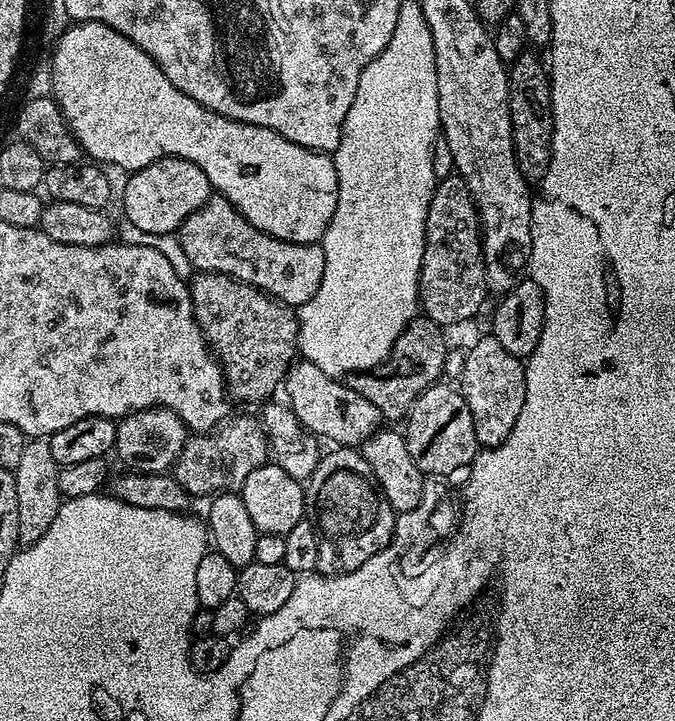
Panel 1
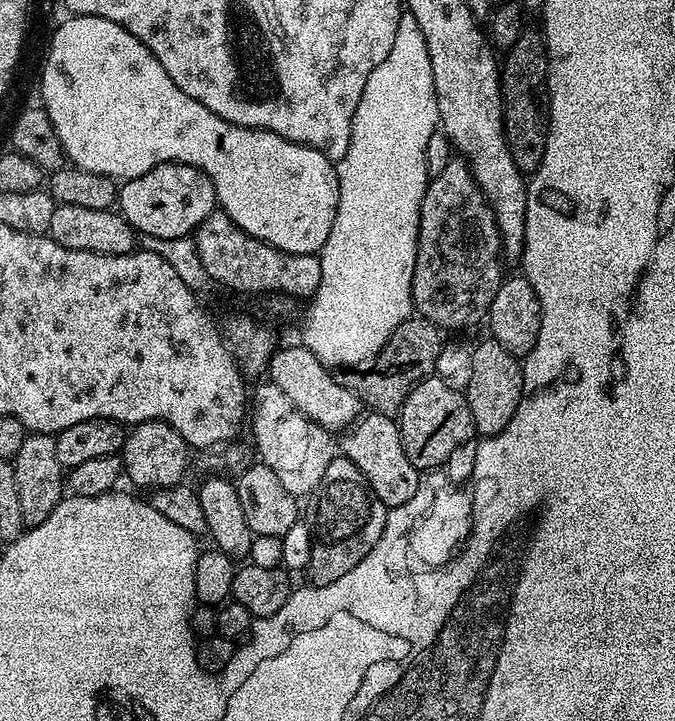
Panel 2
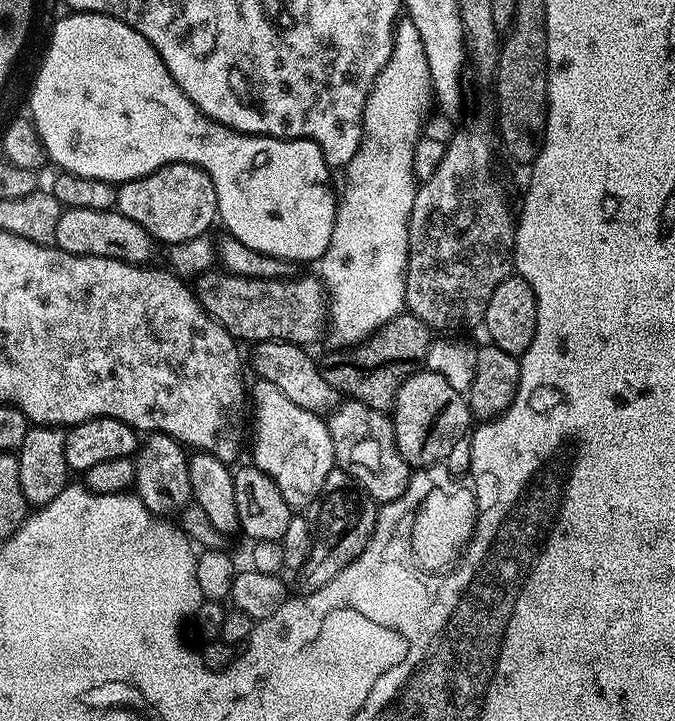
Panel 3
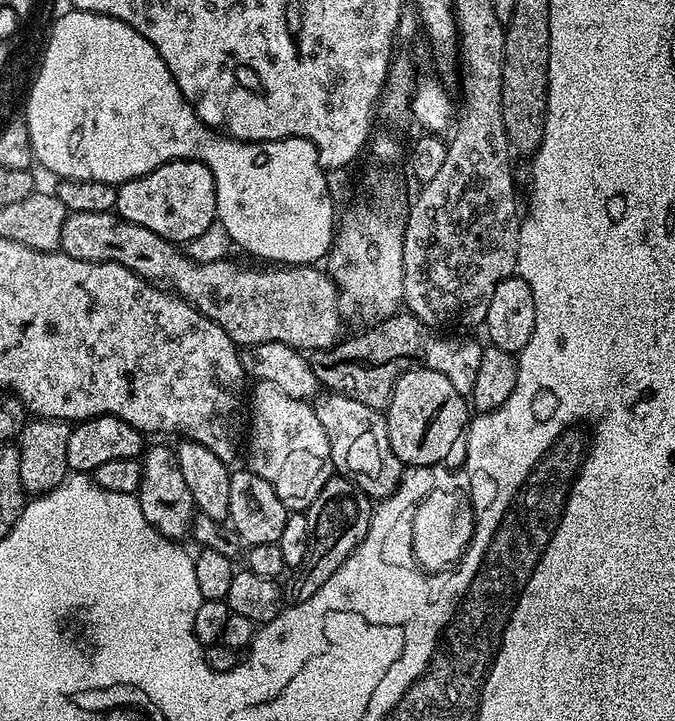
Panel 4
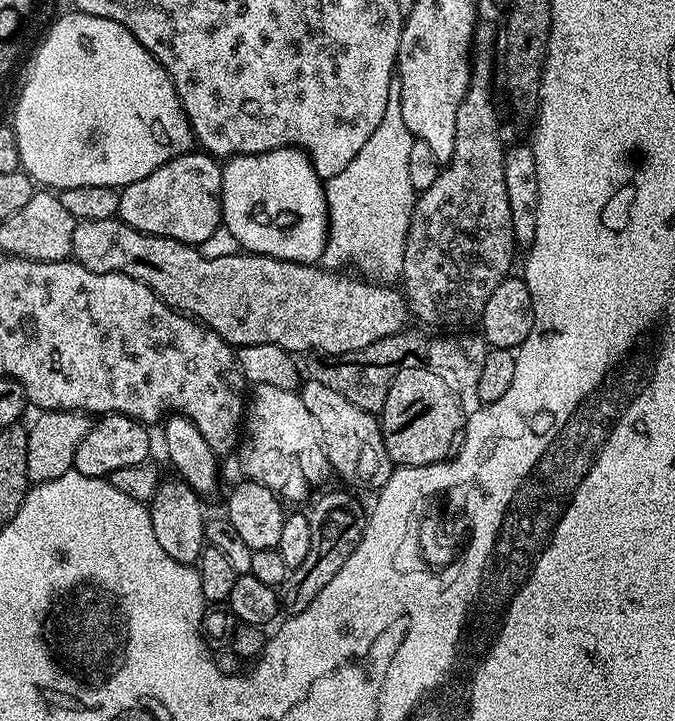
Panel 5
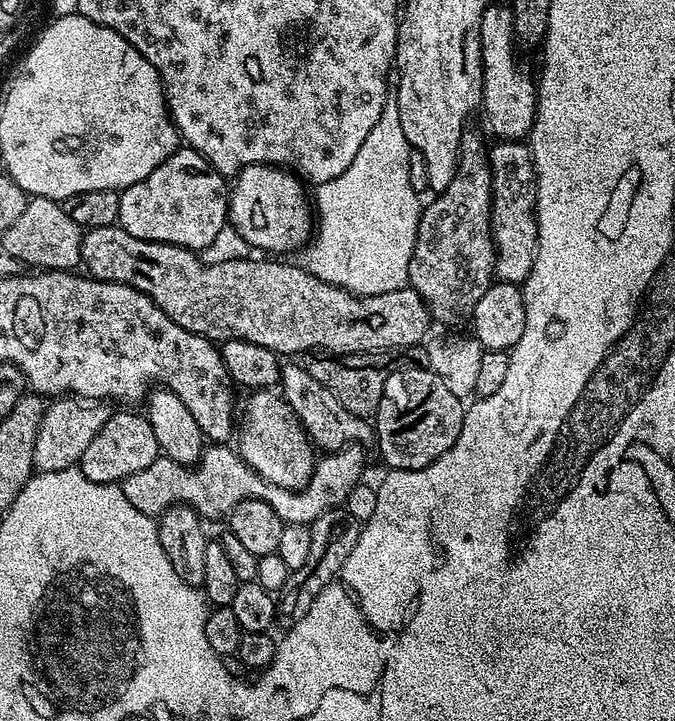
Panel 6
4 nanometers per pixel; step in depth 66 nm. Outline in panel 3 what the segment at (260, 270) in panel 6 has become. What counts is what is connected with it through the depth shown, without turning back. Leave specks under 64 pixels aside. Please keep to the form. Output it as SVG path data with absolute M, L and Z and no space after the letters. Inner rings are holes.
M64 208L58 218L55 247L79 256L97 256L98 258L114 258L127 264L147 265L152 256L154 241L138 222L130 222L115 210L78 210ZM213 270L195 281L194 291L209 316L213 316L237 341L287 340L290 344L308 346L311 340L319 338L320 323L325 323L326 293L315 275L298 276L259 280Z

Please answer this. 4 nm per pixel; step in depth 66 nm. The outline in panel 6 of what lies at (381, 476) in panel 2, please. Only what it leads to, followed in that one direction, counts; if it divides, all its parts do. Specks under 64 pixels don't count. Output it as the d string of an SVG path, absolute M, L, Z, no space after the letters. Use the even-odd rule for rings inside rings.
M285 363L280 369L279 387L284 388L282 397L288 407L303 424L308 436L320 448L322 446L324 450L335 450L345 446L356 446L364 442L360 440L371 441L373 439L373 425L363 416L350 414L350 410L346 410L342 406L342 402L338 402L338 398L334 398L334 394L330 394L330 390L326 390L326 386L322 386L322 382L318 382L318 378L313 378L304 369L303 363Z

